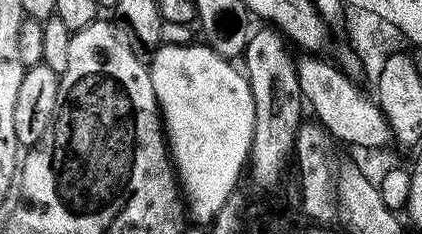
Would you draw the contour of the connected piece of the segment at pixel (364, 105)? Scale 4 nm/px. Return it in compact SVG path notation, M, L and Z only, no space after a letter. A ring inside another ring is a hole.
M304 54L296 60L300 95L315 119L333 141L353 144L356 148L384 148L392 140L386 118L371 95L360 92L346 72L320 54Z

